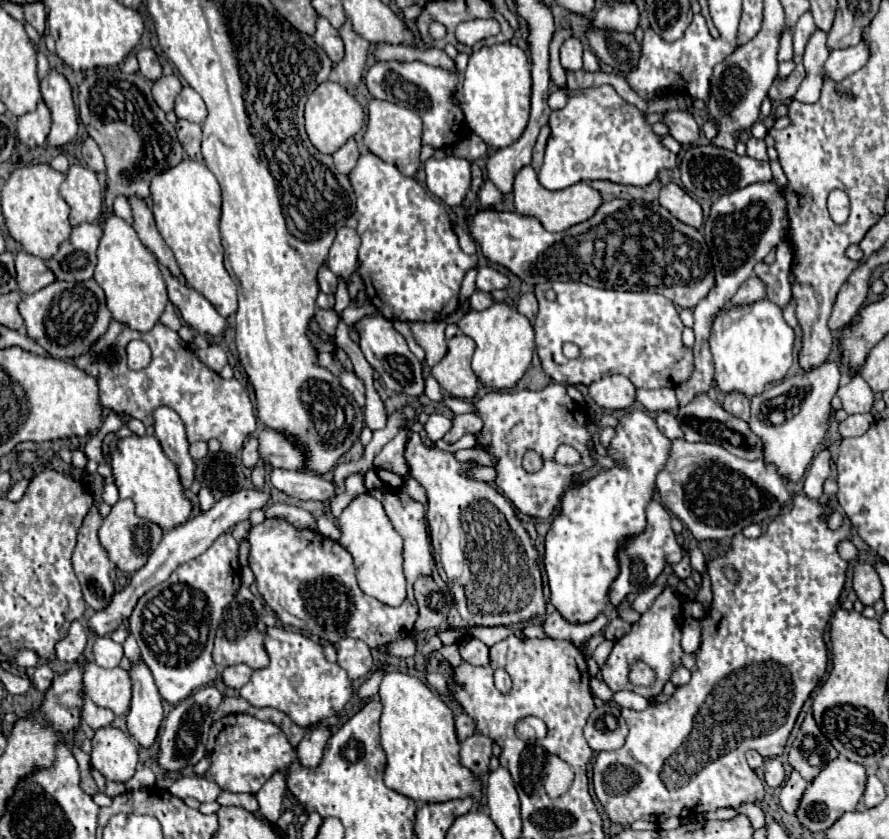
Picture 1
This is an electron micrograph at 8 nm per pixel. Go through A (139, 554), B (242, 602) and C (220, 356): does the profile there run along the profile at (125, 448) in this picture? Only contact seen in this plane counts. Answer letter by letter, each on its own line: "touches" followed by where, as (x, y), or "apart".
A: touches (139, 515)
B: apart
C: apart

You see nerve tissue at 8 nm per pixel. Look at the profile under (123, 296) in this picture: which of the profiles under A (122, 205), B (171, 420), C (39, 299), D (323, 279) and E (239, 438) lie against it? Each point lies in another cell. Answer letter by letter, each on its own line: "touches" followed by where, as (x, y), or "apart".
A: touches (122, 219)
B: apart
C: touches (104, 297)
D: apart
E: touches (132, 329)

